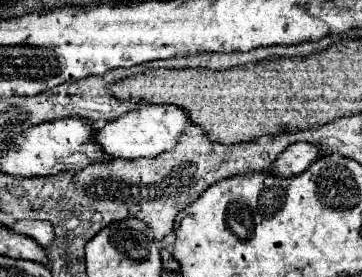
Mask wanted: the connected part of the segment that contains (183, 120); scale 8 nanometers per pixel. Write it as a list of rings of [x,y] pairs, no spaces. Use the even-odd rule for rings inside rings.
[[[138,103],[136,109],[120,115],[112,121],[106,121],[94,133],[96,145],[114,157],[114,159],[142,159],[142,157],[156,157],[160,151],[168,151],[176,145],[178,137],[182,135],[184,127],[188,125],[188,113],[174,105],[152,105],[152,103]]]

